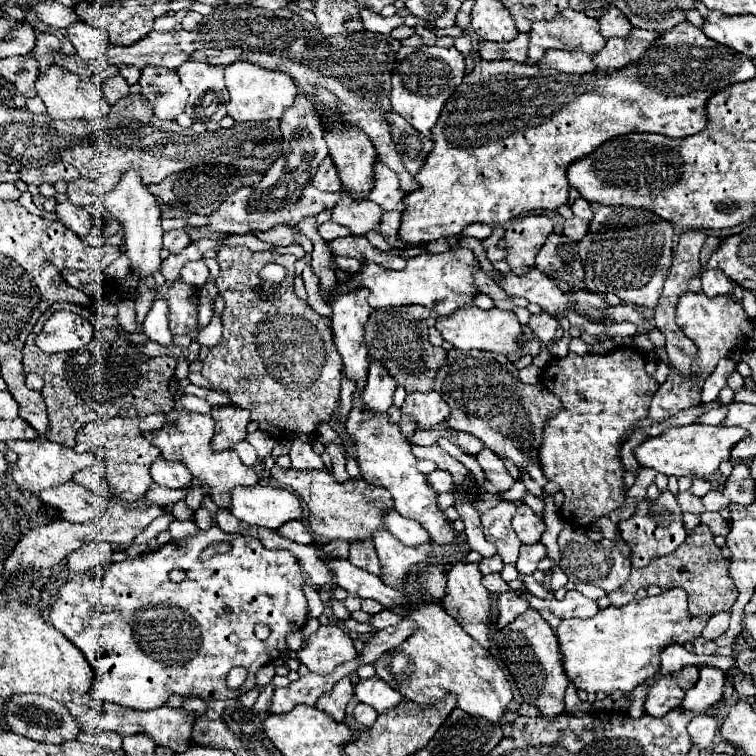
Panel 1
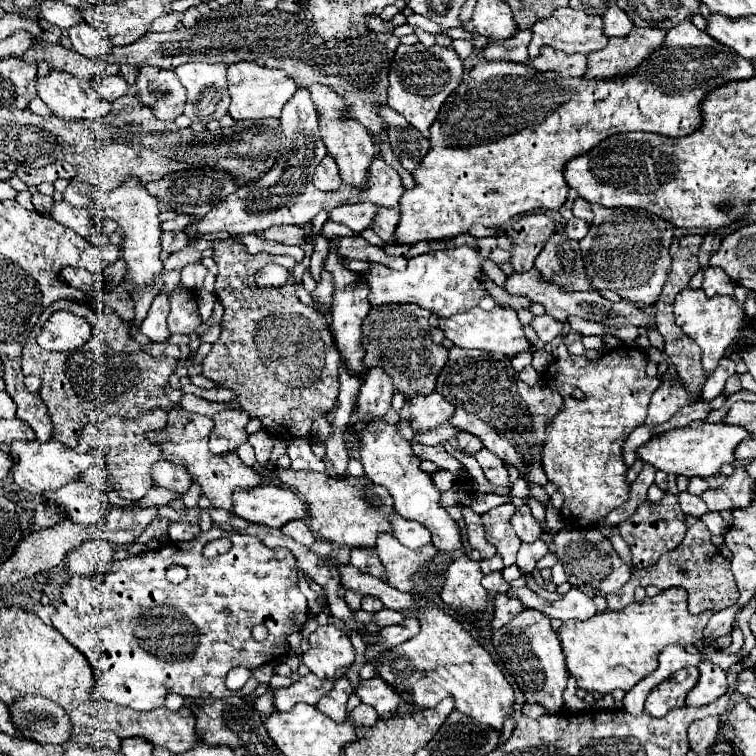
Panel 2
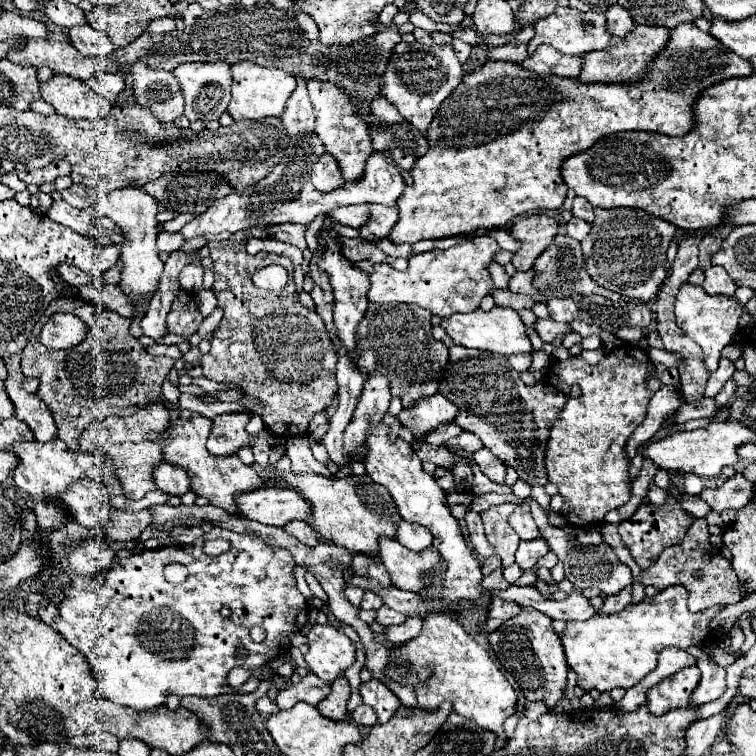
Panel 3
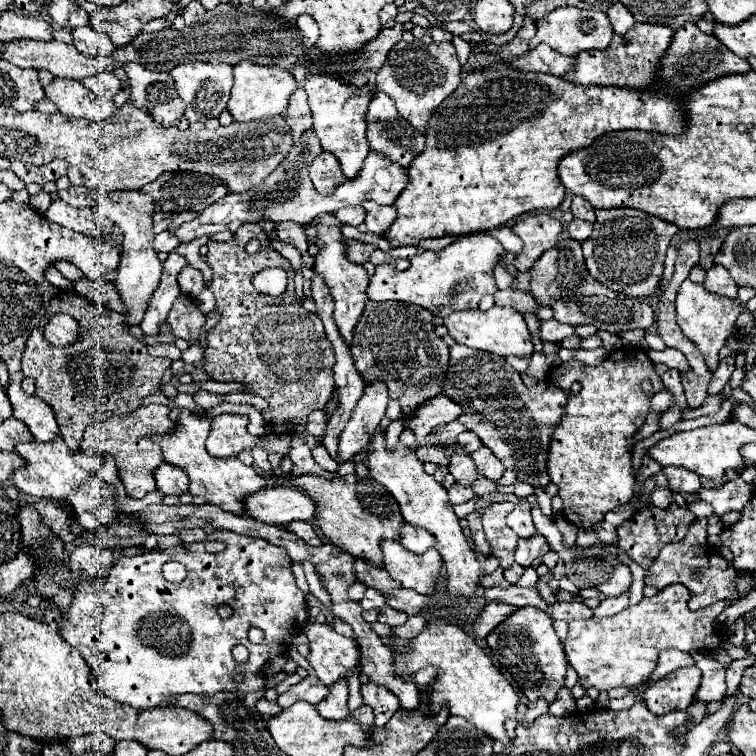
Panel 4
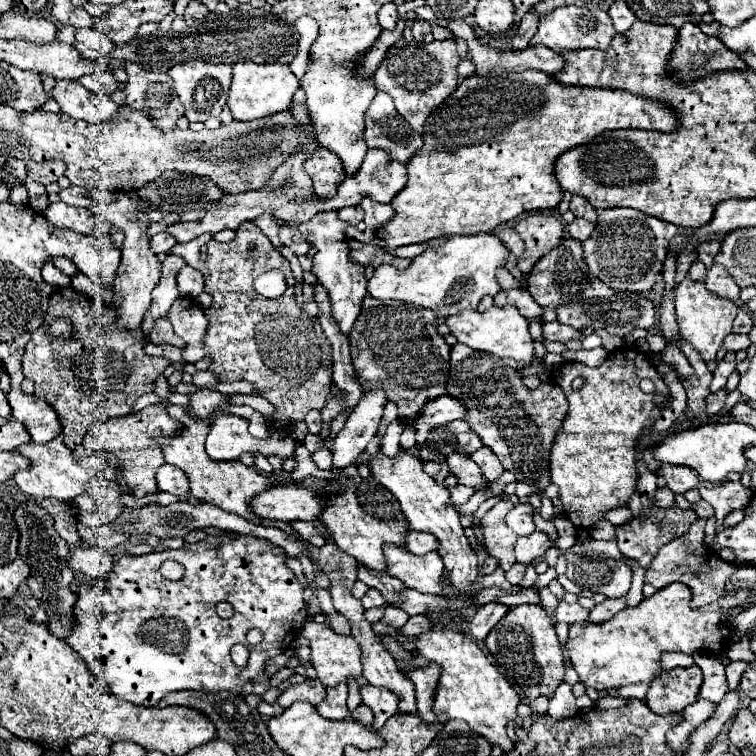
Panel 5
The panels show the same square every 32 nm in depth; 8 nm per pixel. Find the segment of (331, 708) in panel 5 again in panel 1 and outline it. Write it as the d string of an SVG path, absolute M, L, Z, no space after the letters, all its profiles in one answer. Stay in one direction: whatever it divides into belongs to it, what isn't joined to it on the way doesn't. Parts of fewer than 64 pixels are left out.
M346 676L342 680L338 680L330 692L326 692L318 698L316 708L328 712L336 722L342 722L344 714L346 714L346 704L350 702L350 698L352 698L352 680L350 680L350 676Z

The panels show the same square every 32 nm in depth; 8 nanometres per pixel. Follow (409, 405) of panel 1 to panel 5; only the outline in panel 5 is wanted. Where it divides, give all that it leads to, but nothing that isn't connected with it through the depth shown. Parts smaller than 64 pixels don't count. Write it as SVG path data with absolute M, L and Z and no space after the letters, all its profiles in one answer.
M444 394L444 396L438 396L438 398L426 402L418 420L414 420L414 424L410 424L410 426L416 430L418 438L422 440L436 426L450 424L452 420L462 418L462 416L466 416L466 408L460 404L460 400Z

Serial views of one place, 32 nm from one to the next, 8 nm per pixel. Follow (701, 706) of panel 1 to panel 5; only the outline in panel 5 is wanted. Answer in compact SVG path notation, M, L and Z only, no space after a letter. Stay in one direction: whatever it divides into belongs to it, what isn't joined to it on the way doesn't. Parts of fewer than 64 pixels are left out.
M700 652L694 654L694 662L704 674L704 682L700 686L698 698L710 700L710 702L720 702L724 698L724 694L728 692L724 664L720 660L712 658L710 654L700 654Z

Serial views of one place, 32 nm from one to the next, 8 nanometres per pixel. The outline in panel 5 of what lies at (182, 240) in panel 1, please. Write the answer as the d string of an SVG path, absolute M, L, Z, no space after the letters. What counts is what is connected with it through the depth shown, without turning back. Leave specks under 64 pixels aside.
M160 232L160 234L156 234L156 236L152 238L150 248L152 248L156 254L160 254L160 252L166 252L166 254L168 254L174 244L176 244L174 236L170 236L168 232Z

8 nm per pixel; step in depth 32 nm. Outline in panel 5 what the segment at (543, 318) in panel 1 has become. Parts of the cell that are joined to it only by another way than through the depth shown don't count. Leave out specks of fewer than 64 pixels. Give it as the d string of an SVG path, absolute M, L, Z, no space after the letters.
M542 322L542 336L544 340L556 340L556 342L568 342L568 340L582 340L584 336L570 326L564 326L560 322Z

